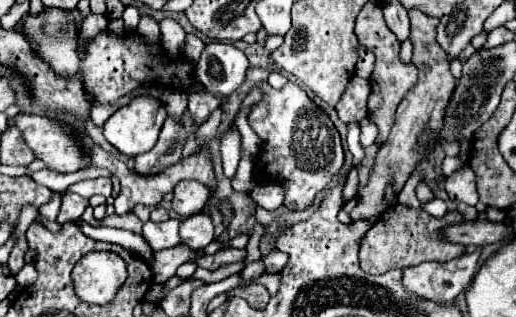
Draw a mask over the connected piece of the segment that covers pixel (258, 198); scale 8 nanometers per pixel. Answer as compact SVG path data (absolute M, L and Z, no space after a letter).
M258 183L252 191L254 201L264 209L278 209L284 205L284 187L278 183Z

